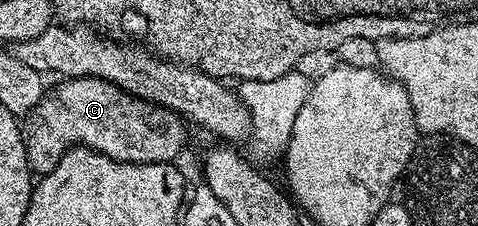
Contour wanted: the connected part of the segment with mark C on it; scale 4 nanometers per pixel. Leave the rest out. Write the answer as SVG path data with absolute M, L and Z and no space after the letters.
M69 77L59 82L61 85L56 85L45 92L44 98L36 104L36 106L29 111L22 121L22 132L24 134L24 146L26 147L26 159L28 160L28 166L32 168L33 174L43 175L54 171L54 167L58 167L58 159L62 159L62 155L67 149L75 149L77 145L85 145L88 149L96 149L102 155L106 155L110 159L115 161L129 161L130 163L158 163L159 161L167 161L169 163L175 162L174 159L184 149L184 125L185 122L181 120L176 113L172 111L164 111L160 117L160 129L155 129L152 126L150 118L144 114L145 106L141 104L139 100L133 99L119 86L113 84L110 81L103 81L101 77Z

